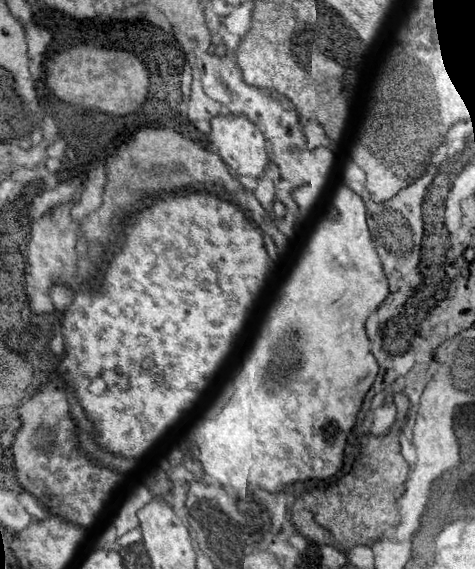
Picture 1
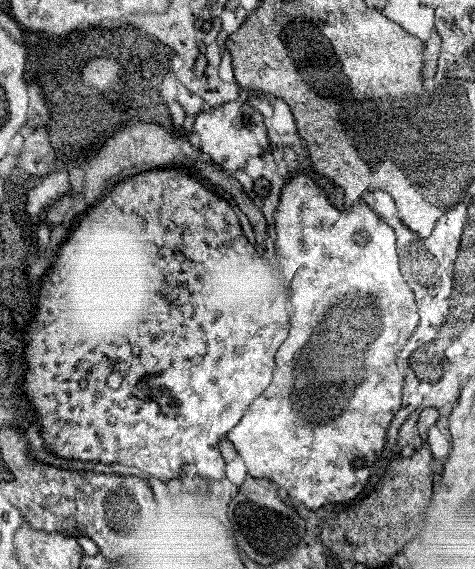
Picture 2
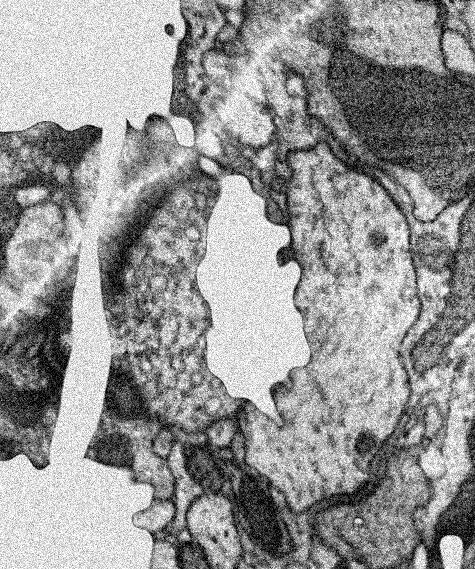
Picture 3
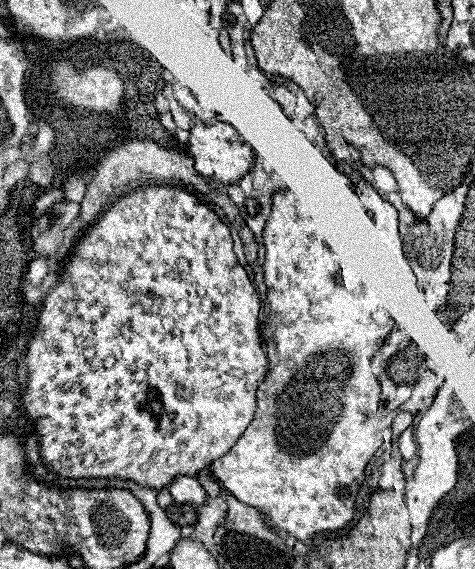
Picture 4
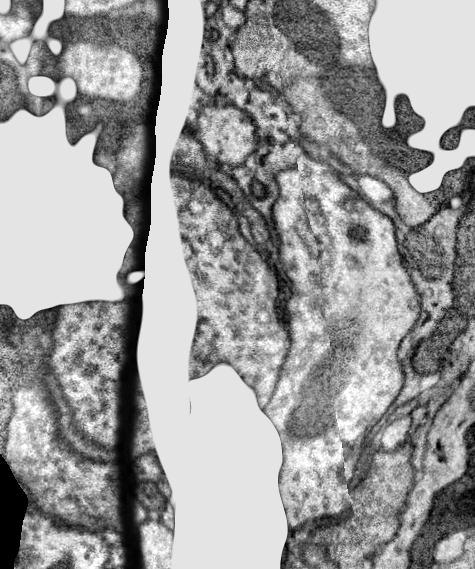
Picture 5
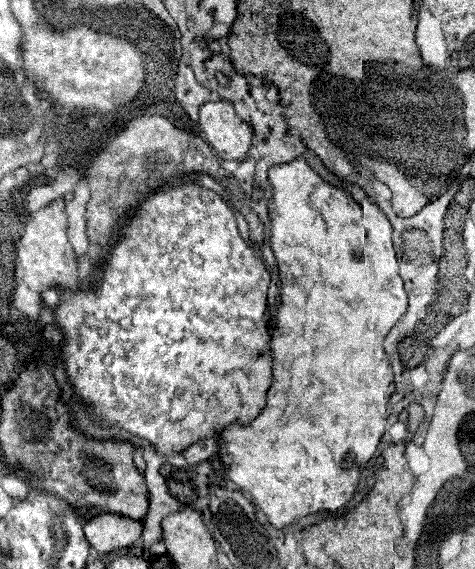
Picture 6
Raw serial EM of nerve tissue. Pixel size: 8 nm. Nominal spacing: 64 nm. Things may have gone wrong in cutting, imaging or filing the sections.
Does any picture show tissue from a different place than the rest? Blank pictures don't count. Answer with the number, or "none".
none

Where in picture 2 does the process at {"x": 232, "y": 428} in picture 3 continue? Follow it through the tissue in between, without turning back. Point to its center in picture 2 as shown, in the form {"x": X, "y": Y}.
{"x": 209, "y": 464}

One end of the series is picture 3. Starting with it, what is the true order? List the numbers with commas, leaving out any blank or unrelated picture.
3, 6, 1, 5, 4, 2

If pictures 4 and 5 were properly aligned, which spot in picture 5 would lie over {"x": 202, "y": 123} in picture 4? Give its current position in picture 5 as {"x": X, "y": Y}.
{"x": 214, "y": 105}

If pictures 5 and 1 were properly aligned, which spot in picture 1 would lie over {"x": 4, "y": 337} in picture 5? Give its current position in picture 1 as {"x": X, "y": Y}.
{"x": 11, "y": 348}

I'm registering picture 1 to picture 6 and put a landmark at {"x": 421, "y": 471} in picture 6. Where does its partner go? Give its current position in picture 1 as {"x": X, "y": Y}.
{"x": 411, "y": 459}

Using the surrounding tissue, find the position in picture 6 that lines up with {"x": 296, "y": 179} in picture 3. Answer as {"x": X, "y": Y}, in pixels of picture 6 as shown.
{"x": 274, "y": 192}

